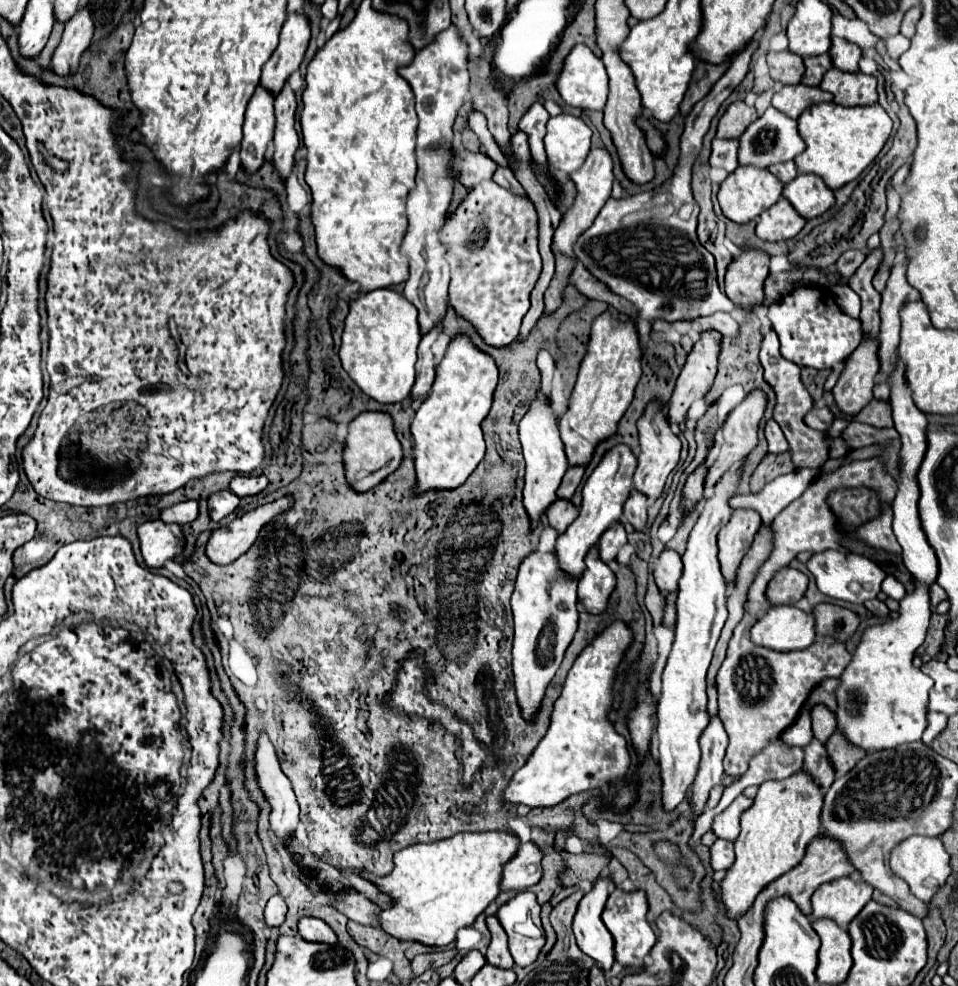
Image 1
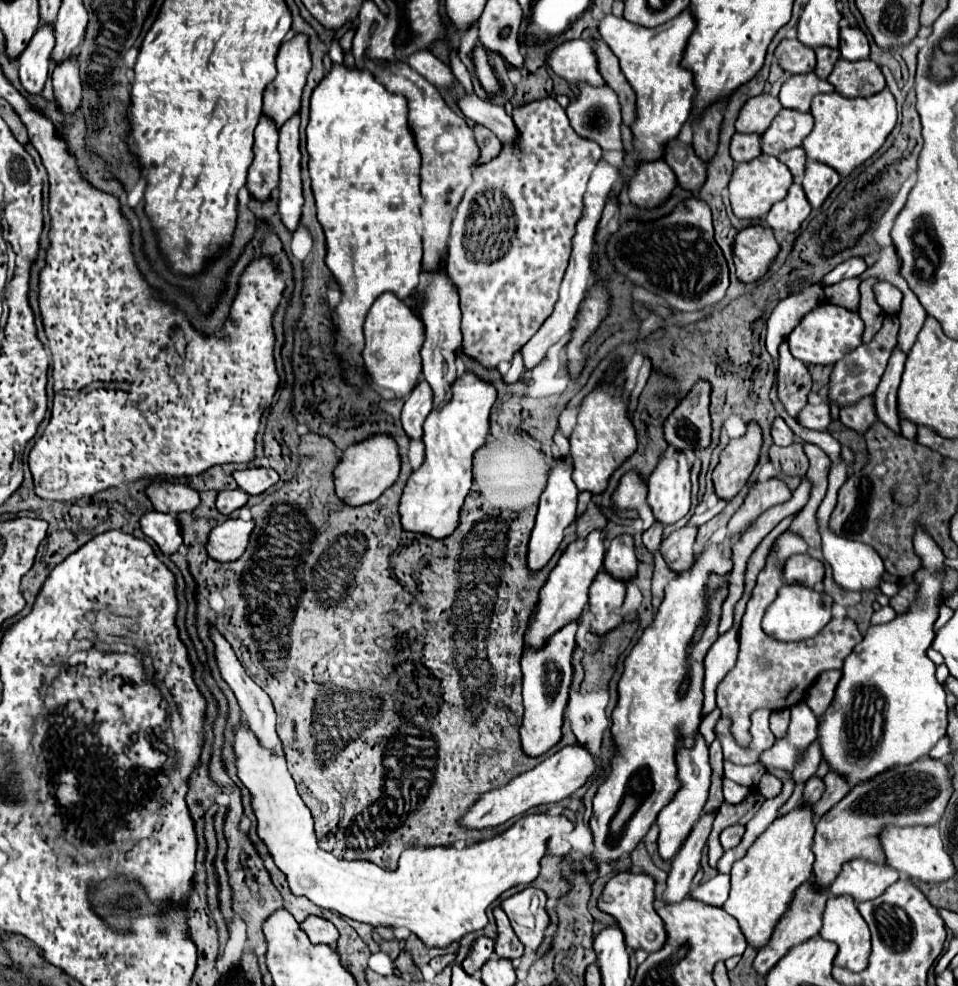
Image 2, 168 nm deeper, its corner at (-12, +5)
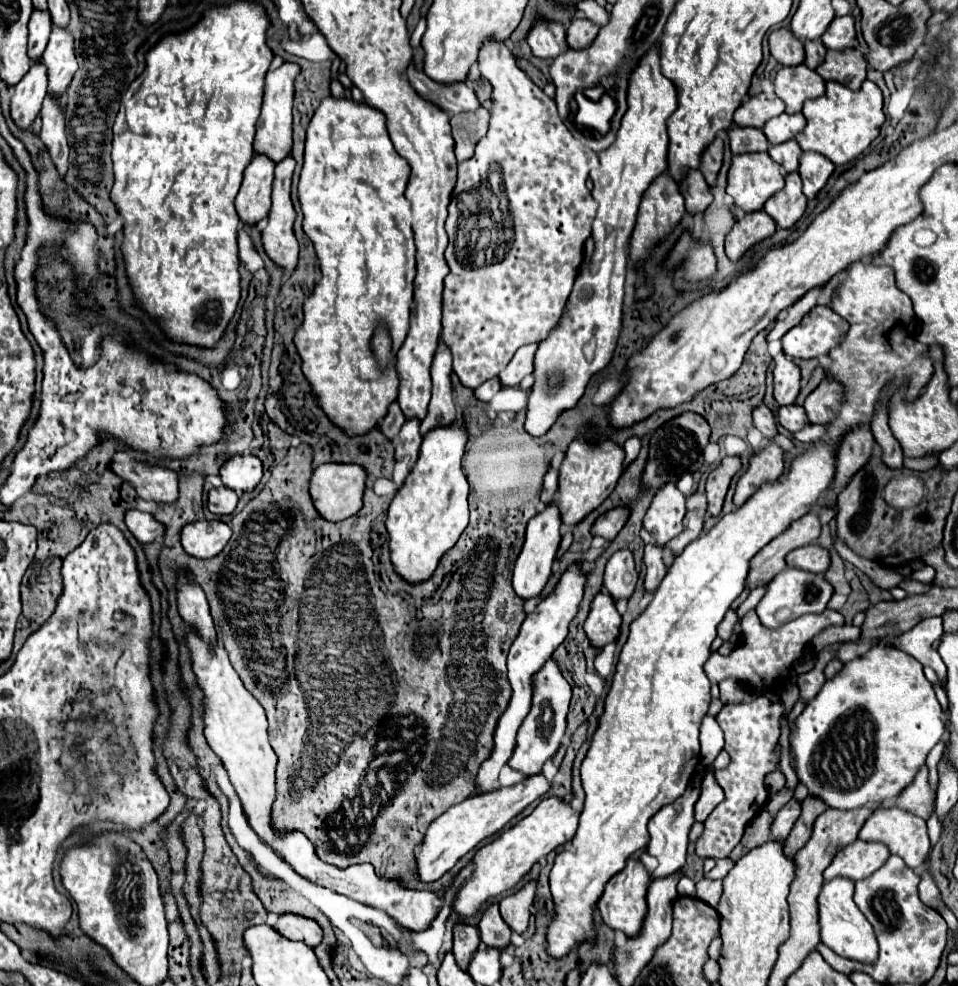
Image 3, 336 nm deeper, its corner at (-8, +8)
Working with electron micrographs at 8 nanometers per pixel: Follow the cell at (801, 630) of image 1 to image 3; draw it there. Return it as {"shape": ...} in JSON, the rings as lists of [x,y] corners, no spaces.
{"shape":[[[785,568],[781,570],[767,586],[767,594],[757,604],[757,616],[767,628],[781,628],[783,624],[803,616],[803,614],[821,614],[827,608],[827,602],[833,594],[833,586],[823,578],[823,574],[811,574],[805,570]]]}

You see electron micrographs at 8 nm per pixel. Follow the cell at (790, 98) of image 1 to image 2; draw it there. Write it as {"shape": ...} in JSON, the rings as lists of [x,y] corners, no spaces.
{"shape":[[[805,73],[805,75],[791,75],[779,91],[781,105],[785,109],[795,109],[801,113],[809,111],[811,99],[819,93],[831,93],[833,85],[829,81],[817,79],[815,73]]]}

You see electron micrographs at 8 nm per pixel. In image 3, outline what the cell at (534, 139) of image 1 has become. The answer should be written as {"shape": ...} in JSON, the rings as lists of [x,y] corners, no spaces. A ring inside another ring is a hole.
{"shape":[[[495,38],[485,40],[481,44],[477,62],[483,78],[493,86],[493,108],[489,132],[479,140],[473,158],[459,164],[457,186],[449,204],[445,224],[449,234],[449,246],[445,250],[449,274],[445,276],[443,290],[441,332],[441,340],[449,346],[453,356],[453,372],[467,388],[477,388],[485,380],[497,376],[521,346],[545,340],[561,318],[565,300],[571,294],[583,260],[583,244],[591,234],[591,224],[597,212],[597,202],[593,200],[585,182],[589,178],[589,170],[599,162],[597,152],[589,150],[565,128],[559,118],[557,104],[517,66],[515,56],[505,42],[497,42]],[[493,178],[501,182],[501,194],[505,194],[505,200],[509,200],[509,218],[513,218],[513,246],[509,246],[509,254],[505,254],[501,262],[489,262],[489,266],[481,266],[481,270],[469,270],[469,266],[461,266],[461,262],[457,262],[457,254],[453,254],[453,234],[457,234],[457,226],[461,226],[461,194],[481,190],[481,186],[485,186],[485,182],[493,182]]]}

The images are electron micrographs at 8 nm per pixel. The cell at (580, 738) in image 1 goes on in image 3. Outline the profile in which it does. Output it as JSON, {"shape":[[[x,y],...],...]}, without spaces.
{"shape":[[[535,774],[509,788],[493,790],[493,794],[477,794],[477,798],[469,796],[465,802],[451,806],[445,814],[433,820],[433,824],[427,830],[427,836],[423,840],[423,850],[417,856],[421,880],[431,882],[431,880],[441,878],[447,870],[455,866],[455,862],[461,856],[465,856],[485,838],[499,832],[511,818],[515,818],[523,808],[527,808],[529,804],[545,796],[549,790],[551,790],[551,780],[547,780],[543,774]]]}

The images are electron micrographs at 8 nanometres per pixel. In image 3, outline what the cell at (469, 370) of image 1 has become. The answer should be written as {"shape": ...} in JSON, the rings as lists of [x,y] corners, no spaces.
{"shape":[[[463,418],[453,422],[453,426],[437,426],[437,430],[429,430],[429,434],[423,436],[419,460],[389,504],[385,526],[391,536],[391,562],[395,572],[407,582],[421,582],[429,578],[437,568],[439,558],[455,546],[461,532],[467,528],[469,486],[461,470],[467,436],[469,430]]]}

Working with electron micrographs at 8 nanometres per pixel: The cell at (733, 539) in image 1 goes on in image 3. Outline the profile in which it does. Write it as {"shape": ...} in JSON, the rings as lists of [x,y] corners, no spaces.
{"shape":[[[773,442],[765,450],[759,450],[751,456],[747,472],[739,478],[733,506],[743,506],[751,494],[755,494],[761,482],[775,482],[783,474],[783,450]]]}

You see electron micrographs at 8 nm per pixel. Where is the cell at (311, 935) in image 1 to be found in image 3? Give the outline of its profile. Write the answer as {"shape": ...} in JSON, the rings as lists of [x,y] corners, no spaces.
{"shape":[[[283,914],[277,920],[275,930],[279,930],[281,934],[285,934],[285,938],[289,938],[289,940],[301,940],[301,942],[305,942],[311,948],[315,948],[323,940],[321,926],[315,920],[301,918],[301,916],[295,916],[295,914]]]}

